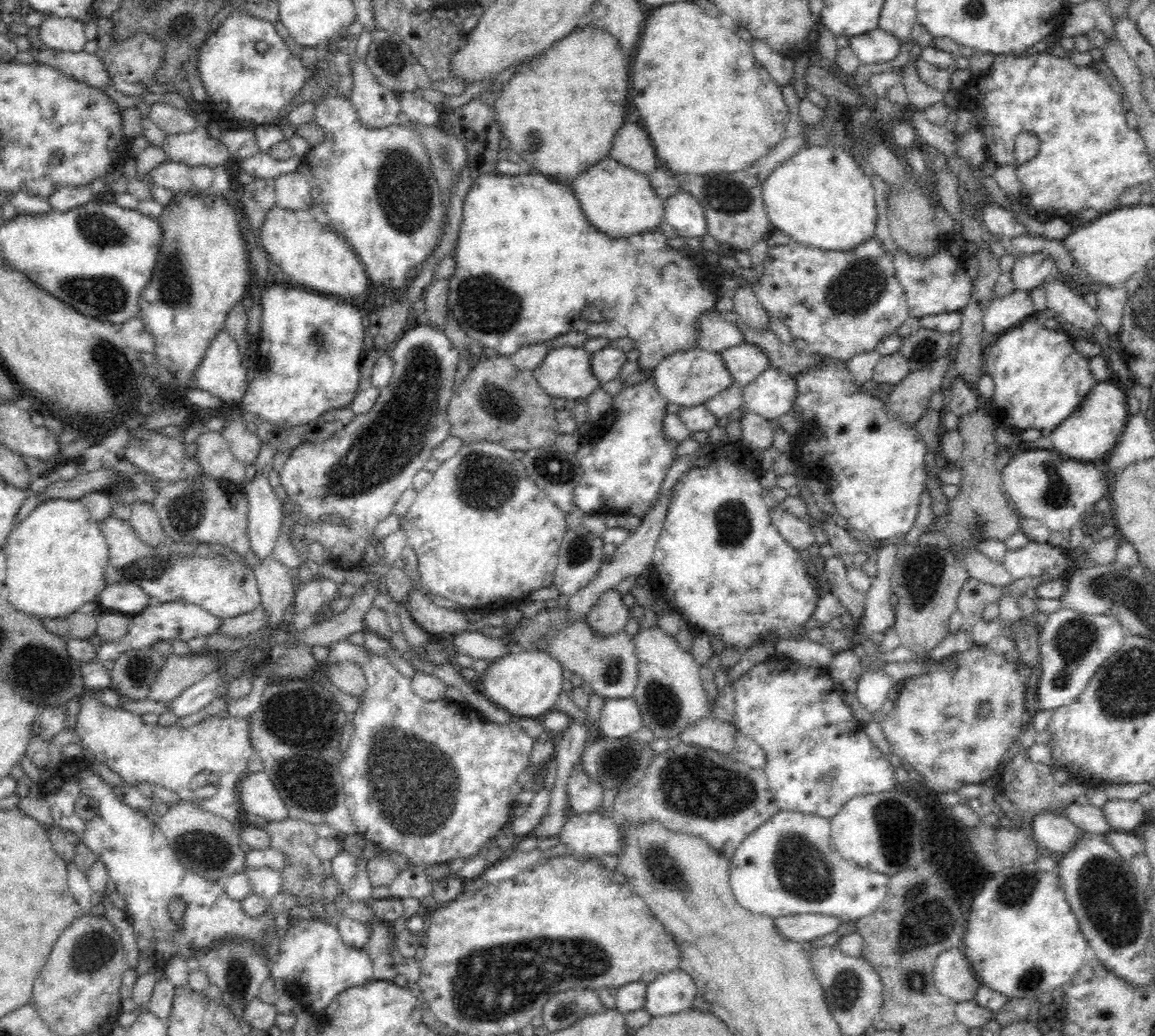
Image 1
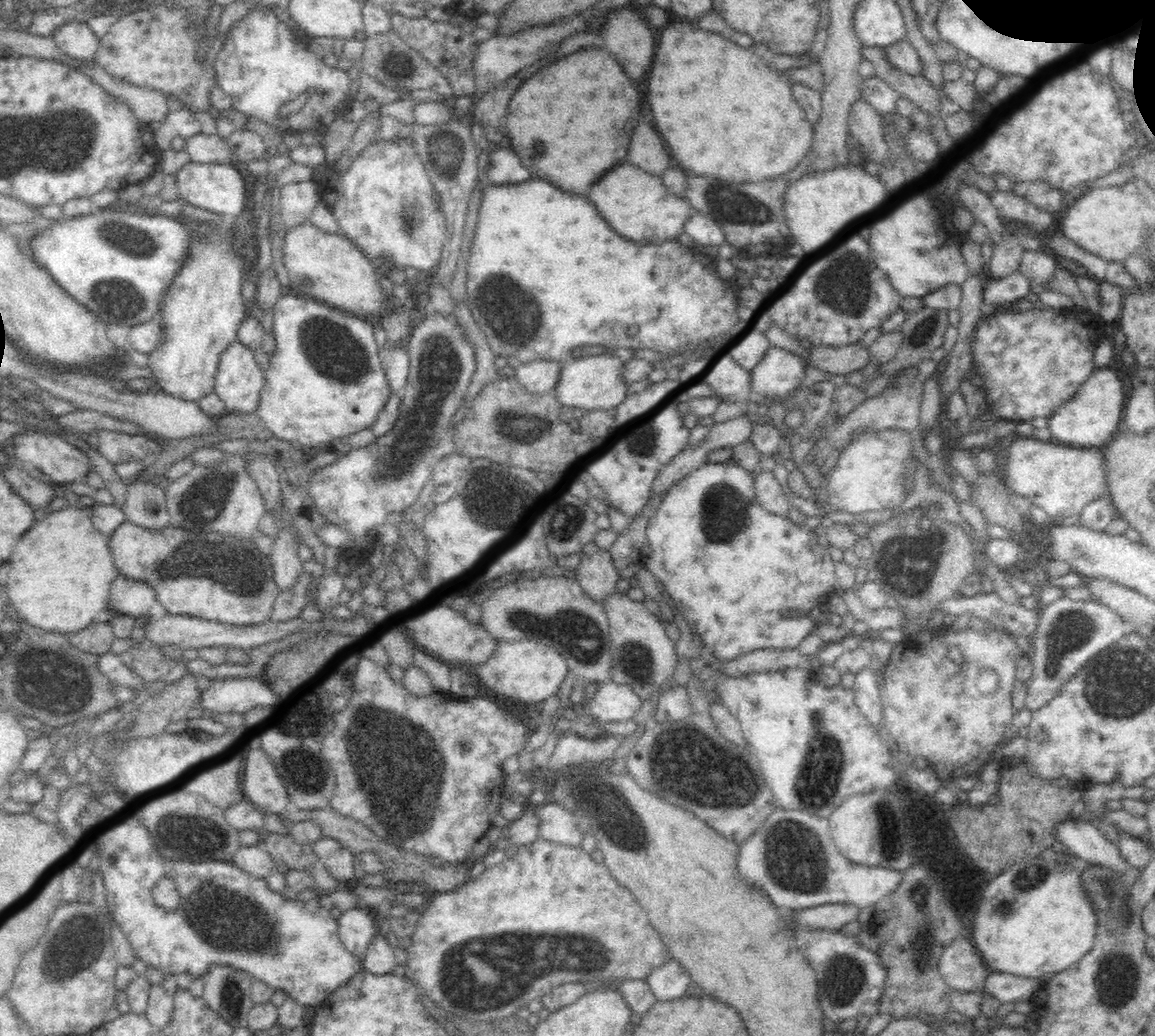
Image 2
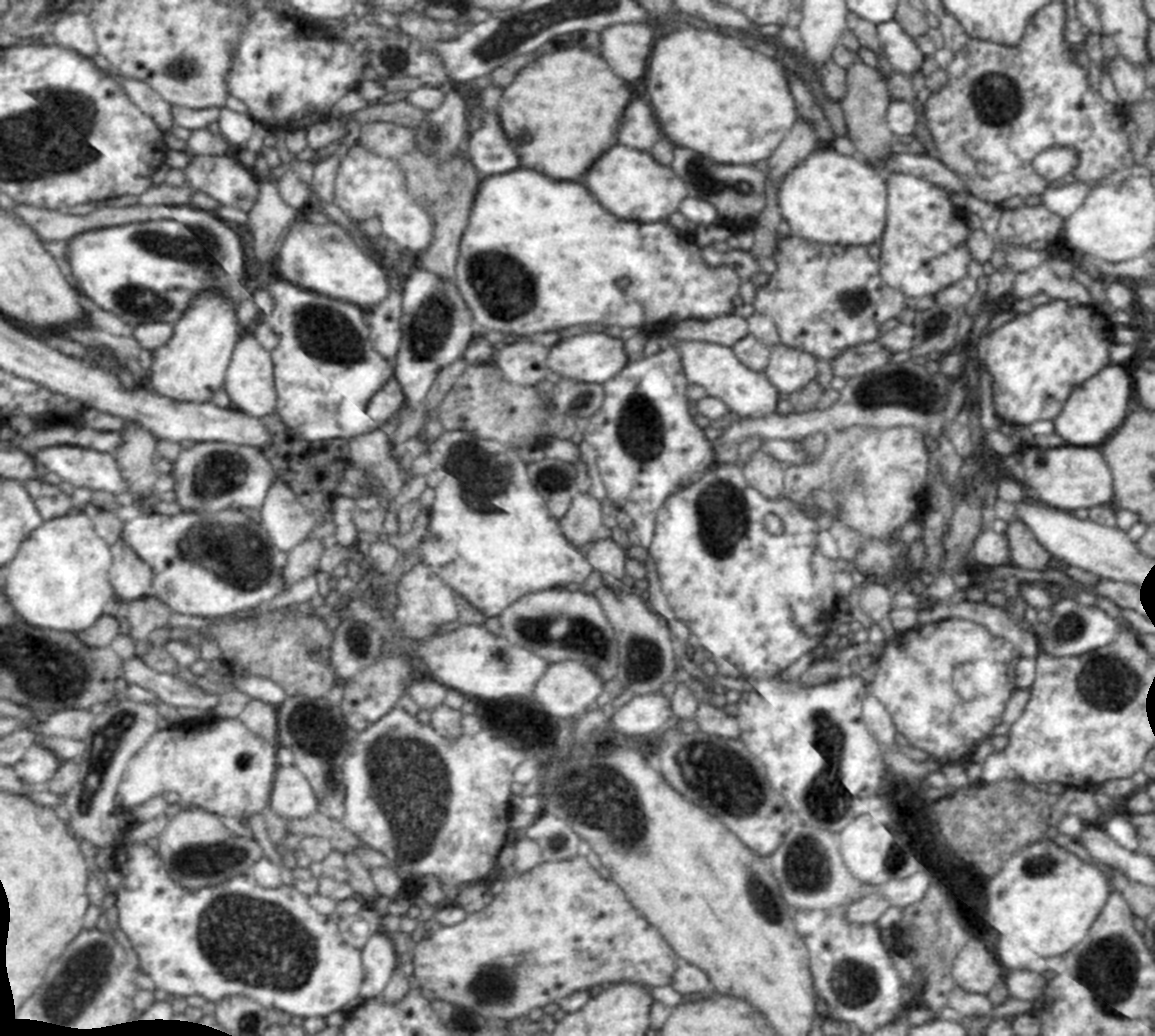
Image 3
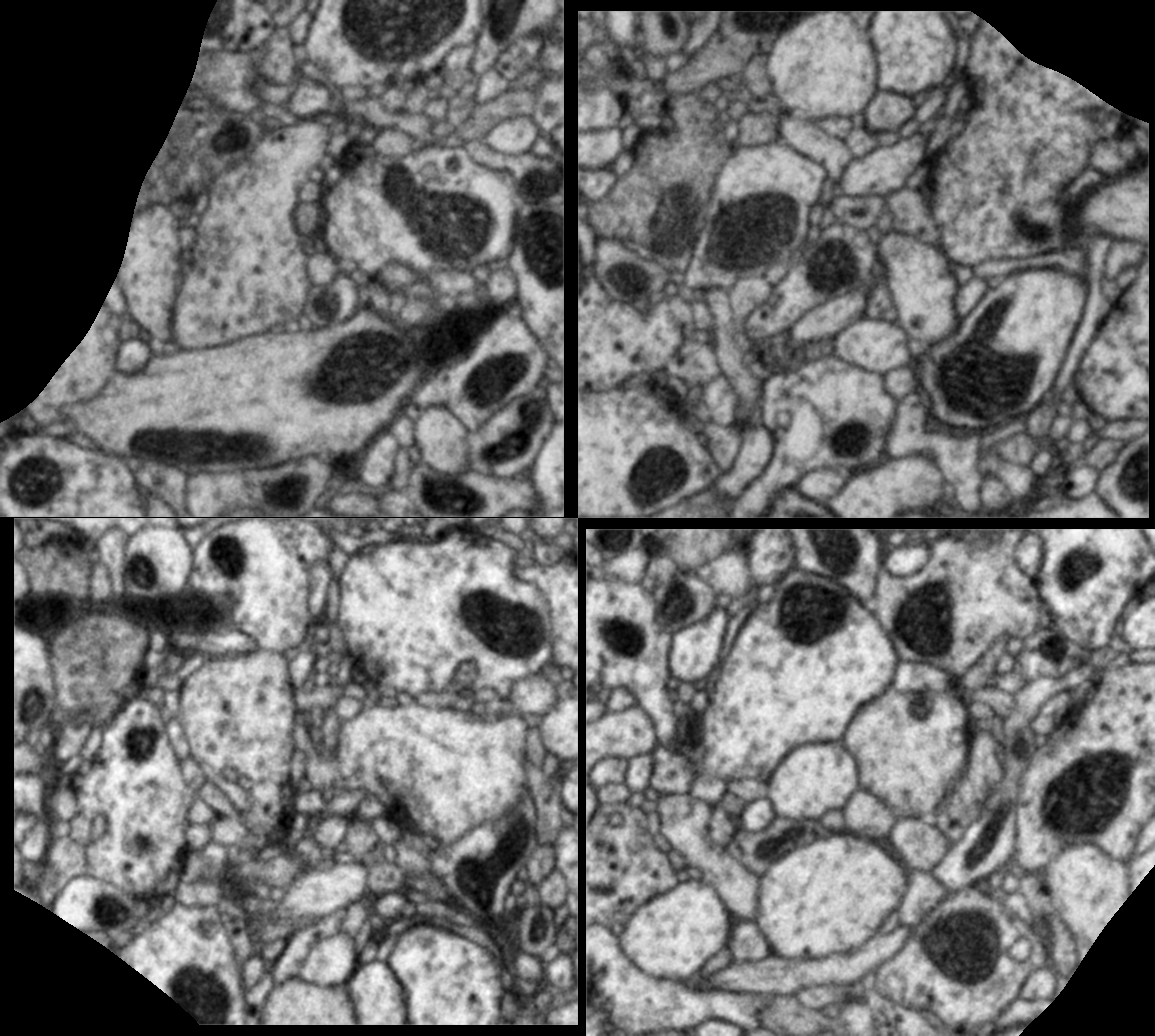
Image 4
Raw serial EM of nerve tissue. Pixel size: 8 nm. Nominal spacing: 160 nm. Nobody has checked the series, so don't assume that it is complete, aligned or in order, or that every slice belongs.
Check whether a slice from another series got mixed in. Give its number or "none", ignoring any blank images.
none

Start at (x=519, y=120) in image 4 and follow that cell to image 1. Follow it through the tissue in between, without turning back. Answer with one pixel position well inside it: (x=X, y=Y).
(x=258, y=797)

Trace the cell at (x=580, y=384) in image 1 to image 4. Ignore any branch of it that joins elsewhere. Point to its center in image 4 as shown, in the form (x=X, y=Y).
(x=695, y=648)

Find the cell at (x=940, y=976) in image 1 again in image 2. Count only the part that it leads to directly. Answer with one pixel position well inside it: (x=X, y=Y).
(x=962, y=968)

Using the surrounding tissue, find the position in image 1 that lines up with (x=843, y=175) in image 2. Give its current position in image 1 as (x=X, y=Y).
(x=829, y=157)

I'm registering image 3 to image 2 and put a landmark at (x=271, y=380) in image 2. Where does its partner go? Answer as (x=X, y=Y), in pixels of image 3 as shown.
(x=272, y=377)

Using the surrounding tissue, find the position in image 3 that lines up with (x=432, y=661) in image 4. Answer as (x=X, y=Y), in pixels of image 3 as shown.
(x=787, y=555)

